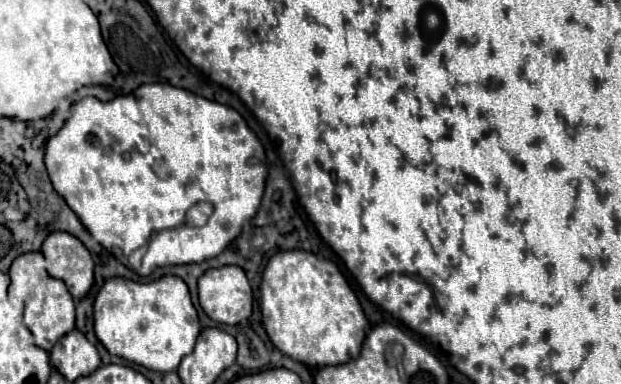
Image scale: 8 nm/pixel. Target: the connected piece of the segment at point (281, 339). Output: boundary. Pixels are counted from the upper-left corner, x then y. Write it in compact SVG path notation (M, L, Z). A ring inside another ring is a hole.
M306 250L278 252L268 260L260 284L260 306L272 344L312 368L352 360L366 338L368 320L338 266Z

